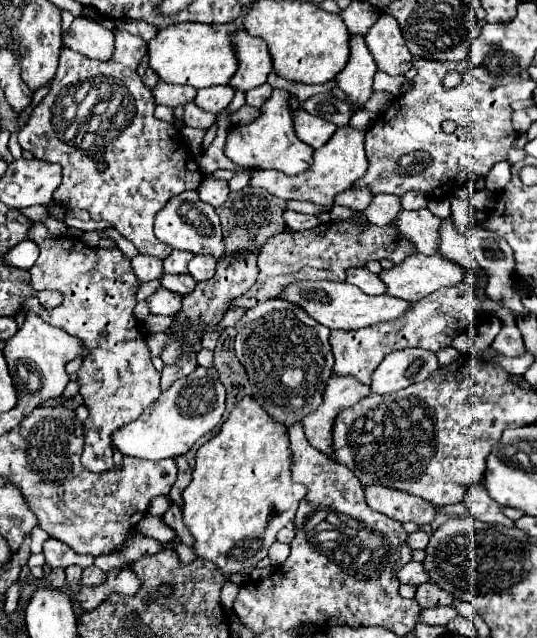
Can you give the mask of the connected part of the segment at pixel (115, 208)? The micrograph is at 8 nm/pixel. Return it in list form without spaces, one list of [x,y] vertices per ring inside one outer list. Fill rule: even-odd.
[[[116,30],[114,54],[104,62],[62,46],[50,92],[18,134],[18,144],[36,158],[62,166],[64,178],[54,192],[56,204],[90,212],[92,220],[112,224],[140,254],[164,260],[172,248],[156,240],[152,232],[154,214],[172,196],[184,190],[196,190],[202,172],[190,148],[180,144],[176,126],[154,118],[154,96],[136,72],[144,54],[146,42],[126,30]],[[94,98],[96,102],[92,102]],[[100,100],[106,100],[106,114],[96,114],[96,126],[78,126],[88,120],[90,114],[86,112]]]

